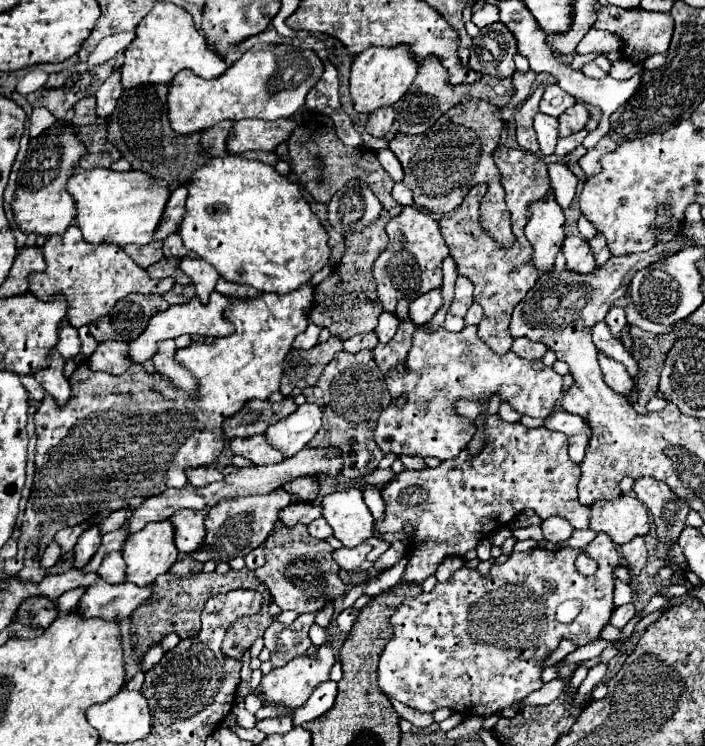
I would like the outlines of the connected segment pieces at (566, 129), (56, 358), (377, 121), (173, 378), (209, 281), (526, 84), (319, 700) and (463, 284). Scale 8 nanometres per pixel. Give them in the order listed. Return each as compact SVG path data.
M575 104L569 110L565 110L557 120L559 120L559 136L569 136L569 134L585 128L585 124L589 120L589 112L583 104Z
M53 350L53 352L51 352L51 364L49 364L49 368L39 370L39 372L35 374L35 380L43 386L43 390L45 390L57 404L67 402L69 396L71 396L69 382L67 382L65 376L63 376L63 366L65 366L63 356L59 356L59 352Z
M387 106L387 108L379 108L375 112L369 114L369 120L365 124L365 130L375 136L375 138L385 138L387 132L391 130L395 122L395 110L393 106Z
M163 340L159 344L159 352L153 356L153 364L159 374L163 374L171 384L175 384L175 388L183 388L187 394L195 396L199 384L195 384L195 376L191 376L191 372L187 372L187 368L183 368L175 360L175 352L177 352L175 342Z
M183 258L181 260L181 270L193 280L195 288L197 288L197 298L205 304L209 300L209 294L215 290L215 284L219 280L219 274L215 272L215 268L211 268L211 264L207 264L201 258Z
M515 72L513 74L513 84L515 84L515 96L511 100L511 106L517 106L517 104L523 104L529 94L531 94L531 84L535 80L537 74L533 72Z
M327 680L327 682L319 684L319 688L315 688L315 692L309 696L307 704L303 704L301 708L297 708L293 712L293 724L301 726L301 724L325 714L335 704L335 696L337 696L337 682Z
M459 276L457 284L455 284L455 298L453 298L453 304L449 308L449 314L465 316L467 308L471 304L473 304L473 284L469 282L469 278Z

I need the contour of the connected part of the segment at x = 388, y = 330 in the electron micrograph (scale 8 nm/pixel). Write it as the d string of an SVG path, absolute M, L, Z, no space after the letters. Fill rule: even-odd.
M383 312L381 316L379 316L379 324L377 324L377 328L375 328L375 334L377 334L377 338L379 338L379 342L381 344L387 344L393 336L395 336L395 332L397 332L397 318L393 316L393 314L389 314L389 312Z

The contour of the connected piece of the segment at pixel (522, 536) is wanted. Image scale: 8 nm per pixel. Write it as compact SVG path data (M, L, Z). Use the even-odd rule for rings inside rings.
M527 526L527 528L517 528L517 530L513 530L513 536L515 536L517 540L535 540L535 542L541 542L541 540L543 540L541 526Z

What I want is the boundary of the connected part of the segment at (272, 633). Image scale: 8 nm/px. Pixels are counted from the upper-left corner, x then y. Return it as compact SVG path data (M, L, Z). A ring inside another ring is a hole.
M301 614L289 626L281 626L279 622L273 622L267 628L263 640L265 640L265 648L271 652L271 662L275 668L285 666L295 656L305 654L305 650L311 646L307 632L313 620L315 620L315 614Z

